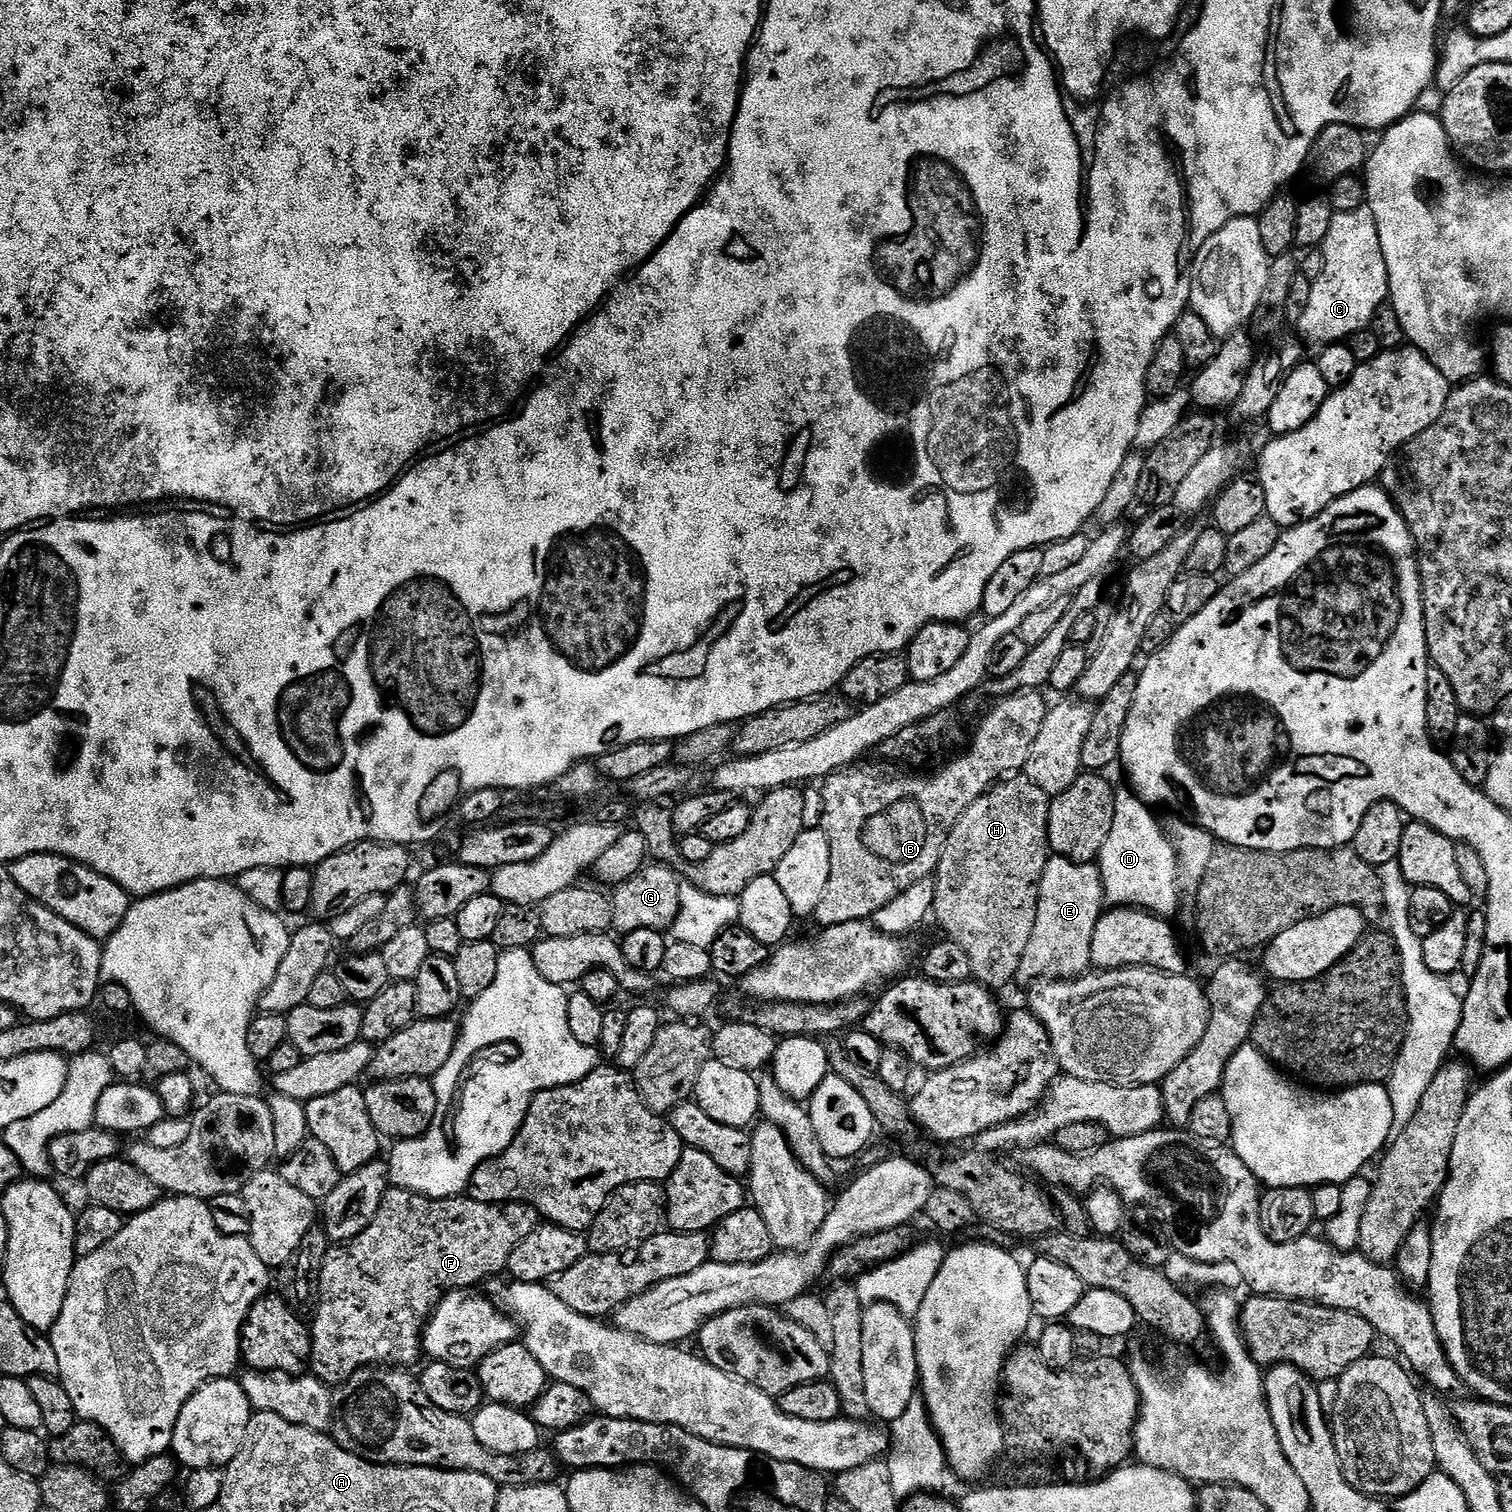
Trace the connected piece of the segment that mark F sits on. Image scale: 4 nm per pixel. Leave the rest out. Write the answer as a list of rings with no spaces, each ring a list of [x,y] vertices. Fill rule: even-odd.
[[[389,1187],[387,1194],[382,1198],[382,1206],[378,1206],[378,1214],[374,1214],[370,1226],[366,1226],[366,1230],[362,1230],[362,1234],[358,1234],[352,1240],[337,1243],[324,1253],[324,1261],[320,1263],[318,1277],[318,1303],[315,1305],[314,1315],[311,1317],[313,1320],[310,1320],[312,1333],[311,1375],[324,1384],[335,1386],[345,1383],[359,1368],[404,1366],[407,1365],[404,1364],[407,1360],[414,1359],[416,1355],[419,1357],[422,1348],[418,1343],[418,1337],[421,1335],[428,1317],[440,1305],[446,1293],[449,1290],[472,1290],[483,1285],[489,1278],[499,1277],[507,1269],[510,1254],[514,1254],[514,1246],[518,1246],[518,1242],[522,1238],[526,1238],[526,1234],[533,1232],[541,1220],[540,1213],[528,1204],[487,1204],[473,1200],[464,1194],[452,1196],[448,1200],[431,1200],[429,1196],[419,1196],[417,1192],[407,1192],[405,1188]]]

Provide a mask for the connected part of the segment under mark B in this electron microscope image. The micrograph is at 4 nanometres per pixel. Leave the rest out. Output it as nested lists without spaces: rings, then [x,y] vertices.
[[[1025,690],[997,699],[993,703],[996,705],[981,718],[972,736],[972,745],[933,776],[899,776],[888,768],[875,768],[865,763],[842,768],[823,781],[824,817],[820,819],[820,828],[829,838],[830,876],[814,913],[814,920],[820,923],[821,929],[848,922],[848,902],[852,904],[855,920],[875,917],[882,906],[894,902],[894,898],[914,886],[914,882],[935,873],[946,838],[958,818],[962,818],[962,814],[966,814],[982,794],[989,792],[992,785],[1019,773],[1026,766],[1030,746],[1034,746],[1034,738],[1038,738],[1038,730],[1042,730],[1042,722],[1050,707],[1049,701],[1044,701],[1040,695],[1039,691]]]

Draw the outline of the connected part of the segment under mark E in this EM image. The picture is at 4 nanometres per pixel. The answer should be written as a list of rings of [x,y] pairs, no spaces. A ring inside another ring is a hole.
[[[1053,855],[1042,874],[1034,934],[1030,934],[1026,954],[1018,962],[1015,983],[1032,986],[1037,982],[1074,980],[1085,975],[1092,968],[1090,942],[1094,942],[1094,926],[1098,926],[1105,908],[1099,867],[1095,863],[1079,864]]]

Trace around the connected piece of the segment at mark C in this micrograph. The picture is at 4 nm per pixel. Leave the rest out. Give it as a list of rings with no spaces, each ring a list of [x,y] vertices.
[[[1368,207],[1335,213],[1330,230],[1322,245],[1325,266],[1318,280],[1312,282],[1310,302],[1302,310],[1298,332],[1309,345],[1323,346],[1347,341],[1355,332],[1363,332],[1371,325],[1375,312],[1389,299],[1386,258],[1382,254],[1382,242],[1378,242],[1378,222],[1374,222],[1374,210]]]

